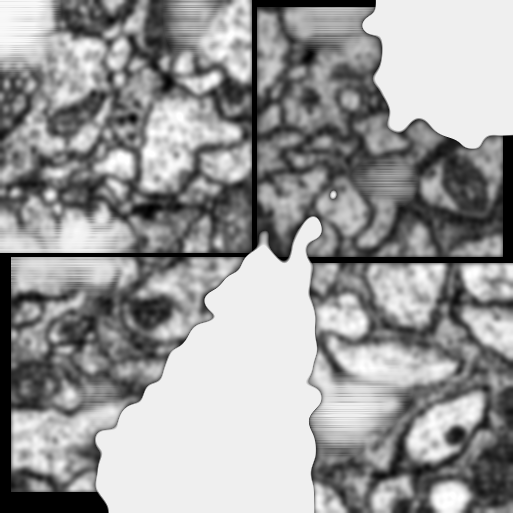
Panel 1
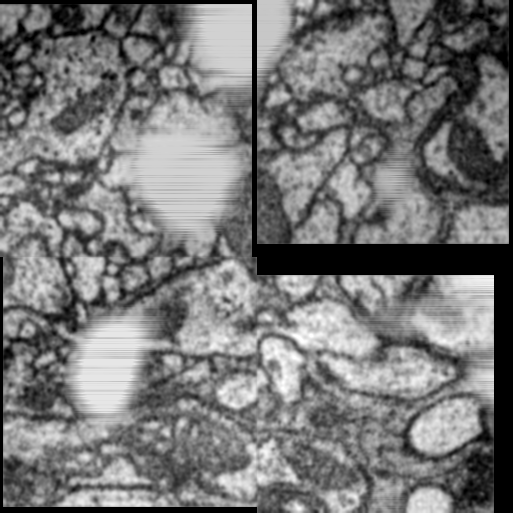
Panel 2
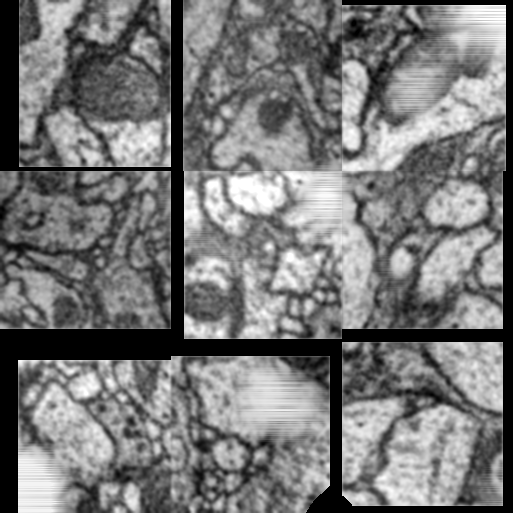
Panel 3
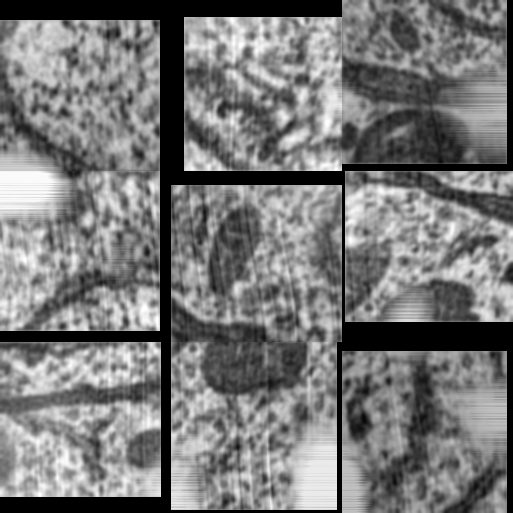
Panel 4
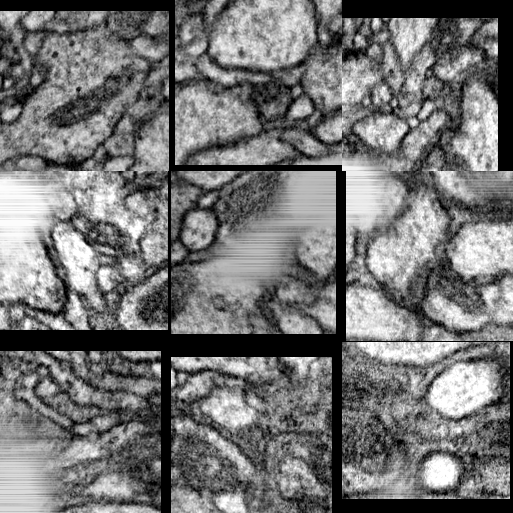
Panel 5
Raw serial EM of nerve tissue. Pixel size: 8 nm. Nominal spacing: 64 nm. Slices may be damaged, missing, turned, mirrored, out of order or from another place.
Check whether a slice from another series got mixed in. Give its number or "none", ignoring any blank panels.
4

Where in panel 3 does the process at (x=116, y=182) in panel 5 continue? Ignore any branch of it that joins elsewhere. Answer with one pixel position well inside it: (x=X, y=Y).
(x=9, y=300)

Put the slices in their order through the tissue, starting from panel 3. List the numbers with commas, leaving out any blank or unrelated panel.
3, 1, 2, 5

